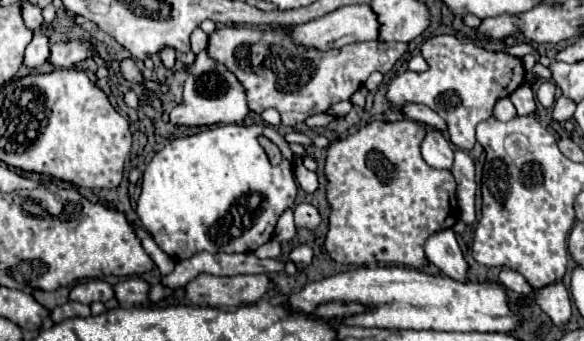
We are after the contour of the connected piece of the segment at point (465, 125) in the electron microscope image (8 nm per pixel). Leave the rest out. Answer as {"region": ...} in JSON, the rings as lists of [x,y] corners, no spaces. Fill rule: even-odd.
{"region":[[[442,34],[426,40],[420,48],[420,54],[428,62],[428,70],[420,74],[406,70],[390,82],[388,100],[392,108],[400,110],[404,102],[426,104],[448,124],[452,144],[464,152],[470,152],[476,144],[476,124],[488,120],[494,104],[500,98],[510,96],[526,82],[524,62],[518,56],[500,50],[488,50],[454,34]]]}

